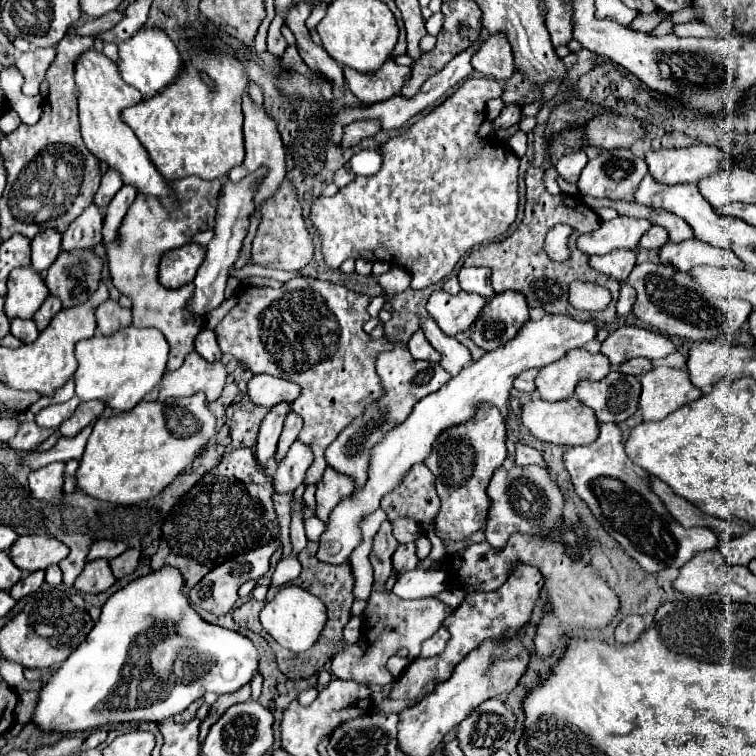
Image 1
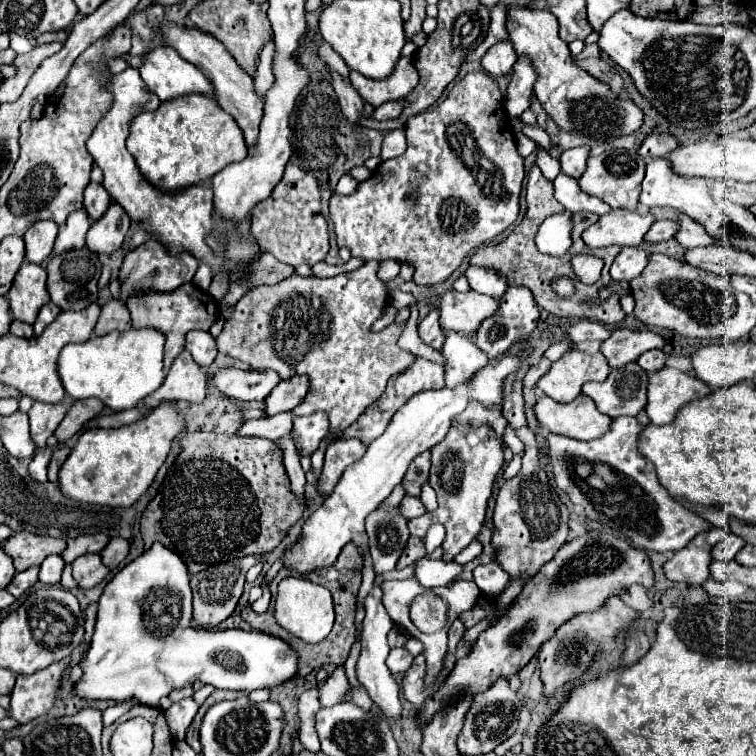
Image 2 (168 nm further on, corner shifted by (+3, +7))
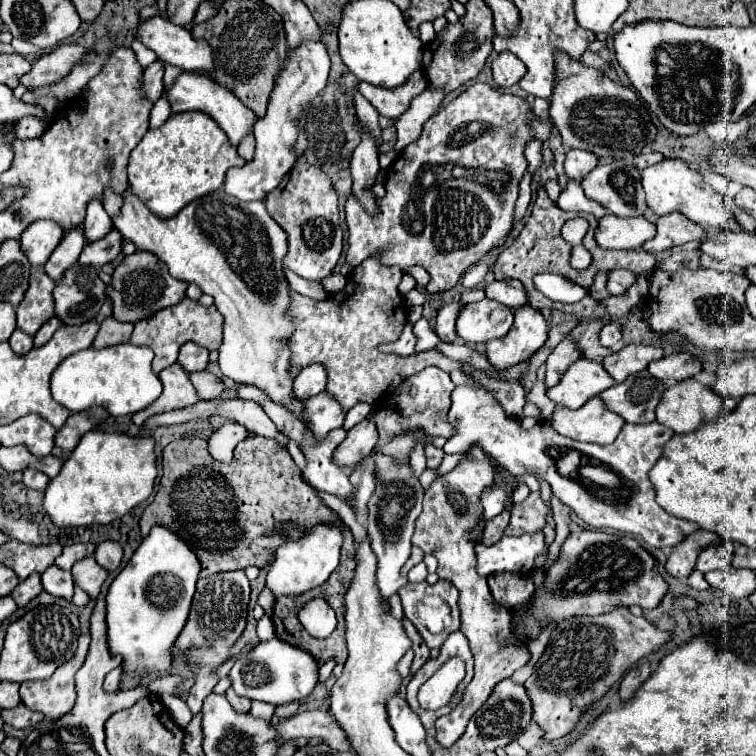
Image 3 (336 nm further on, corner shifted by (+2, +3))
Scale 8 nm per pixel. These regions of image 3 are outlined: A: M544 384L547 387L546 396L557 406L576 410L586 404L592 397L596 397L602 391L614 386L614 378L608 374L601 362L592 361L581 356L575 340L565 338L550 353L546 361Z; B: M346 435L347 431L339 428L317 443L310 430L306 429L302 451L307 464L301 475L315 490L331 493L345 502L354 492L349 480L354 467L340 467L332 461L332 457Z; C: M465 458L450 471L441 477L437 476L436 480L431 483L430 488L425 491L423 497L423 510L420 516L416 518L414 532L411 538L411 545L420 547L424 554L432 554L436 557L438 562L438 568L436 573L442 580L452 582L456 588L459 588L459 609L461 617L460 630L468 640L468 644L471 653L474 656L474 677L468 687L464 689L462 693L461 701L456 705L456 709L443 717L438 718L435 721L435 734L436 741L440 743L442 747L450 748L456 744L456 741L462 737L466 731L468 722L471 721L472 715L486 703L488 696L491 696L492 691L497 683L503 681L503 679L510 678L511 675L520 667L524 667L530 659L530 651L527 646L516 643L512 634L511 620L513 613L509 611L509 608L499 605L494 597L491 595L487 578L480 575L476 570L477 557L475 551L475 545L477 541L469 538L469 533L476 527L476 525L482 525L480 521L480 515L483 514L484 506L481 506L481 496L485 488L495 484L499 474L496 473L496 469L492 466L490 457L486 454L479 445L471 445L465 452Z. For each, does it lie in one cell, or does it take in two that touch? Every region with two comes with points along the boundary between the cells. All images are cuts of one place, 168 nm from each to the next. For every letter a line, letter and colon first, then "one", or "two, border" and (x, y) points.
A: two, border (581, 356), (554, 384), (547, 388)
B: one
C: one

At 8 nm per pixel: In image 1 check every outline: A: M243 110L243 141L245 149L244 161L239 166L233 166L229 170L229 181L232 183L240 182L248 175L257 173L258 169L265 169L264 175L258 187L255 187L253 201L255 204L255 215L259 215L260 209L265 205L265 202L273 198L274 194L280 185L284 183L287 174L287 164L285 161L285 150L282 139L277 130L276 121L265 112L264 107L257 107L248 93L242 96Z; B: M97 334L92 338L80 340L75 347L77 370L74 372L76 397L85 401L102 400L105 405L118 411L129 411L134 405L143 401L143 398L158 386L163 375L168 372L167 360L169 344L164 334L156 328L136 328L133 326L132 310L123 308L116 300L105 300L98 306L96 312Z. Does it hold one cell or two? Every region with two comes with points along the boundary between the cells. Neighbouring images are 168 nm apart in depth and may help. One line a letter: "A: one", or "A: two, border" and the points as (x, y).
A: one
B: two, border (132, 325), (119, 327), (107, 335), (97, 333)

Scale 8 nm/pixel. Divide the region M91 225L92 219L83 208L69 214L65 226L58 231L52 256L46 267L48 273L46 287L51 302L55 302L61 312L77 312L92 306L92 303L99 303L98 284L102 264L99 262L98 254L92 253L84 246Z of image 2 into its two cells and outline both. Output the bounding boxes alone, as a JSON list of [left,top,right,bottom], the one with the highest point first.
[[52,208,92,256],[47,246,102,312]]

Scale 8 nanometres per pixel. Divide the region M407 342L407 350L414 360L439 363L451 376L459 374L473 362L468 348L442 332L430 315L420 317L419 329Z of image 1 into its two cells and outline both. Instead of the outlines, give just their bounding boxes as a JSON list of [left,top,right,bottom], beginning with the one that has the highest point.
[[419,315,472,376],[407,329,440,363]]

